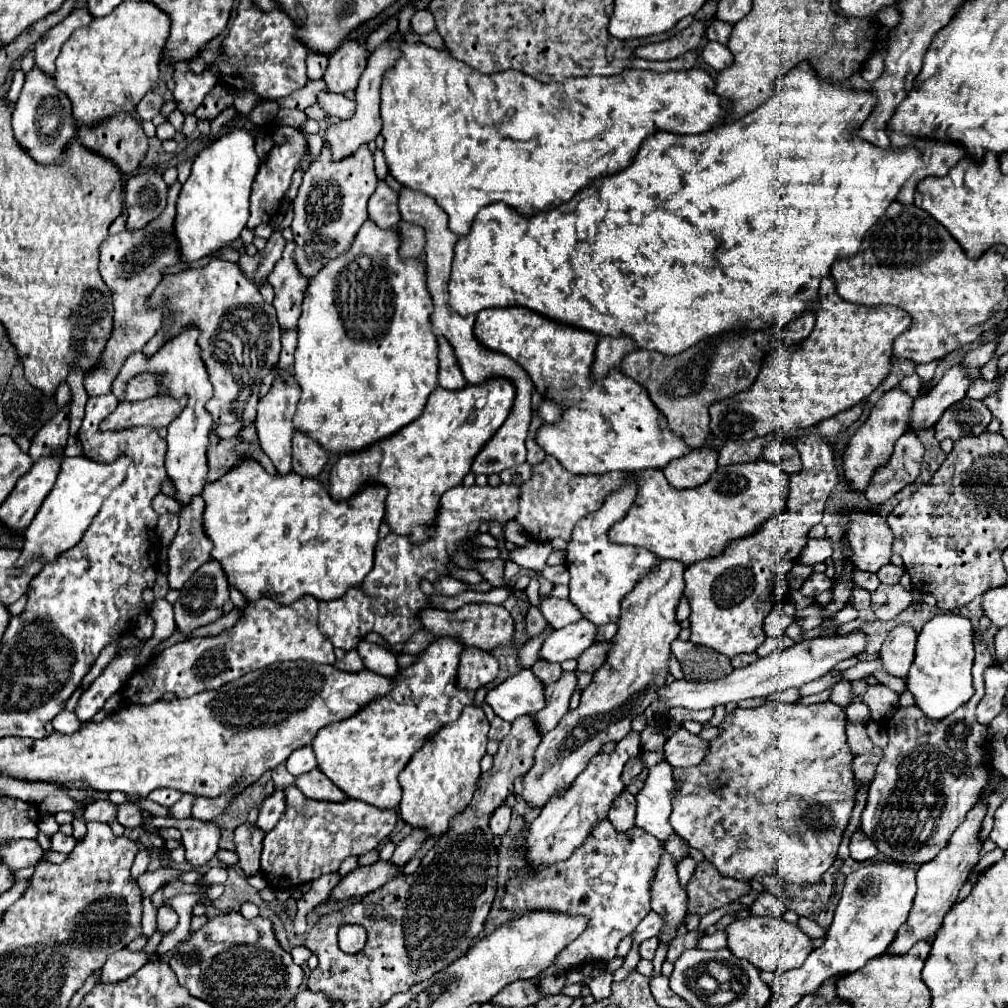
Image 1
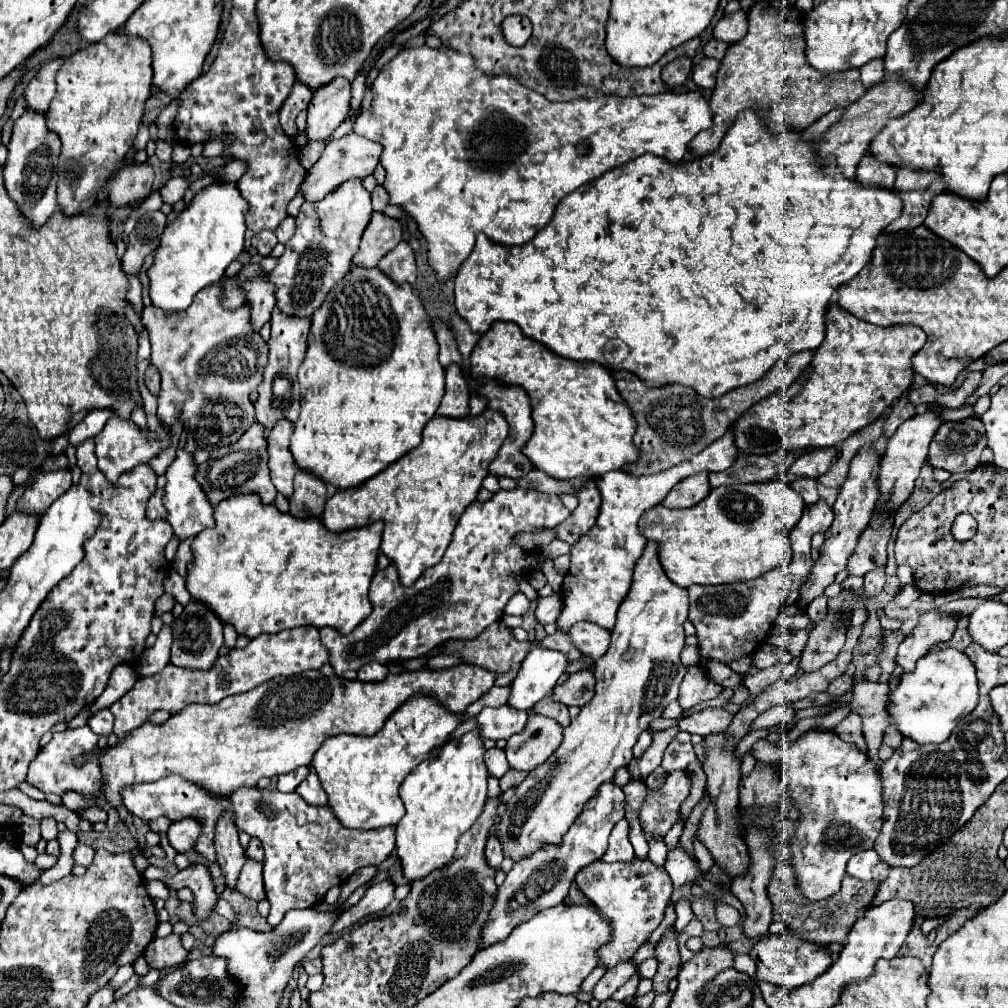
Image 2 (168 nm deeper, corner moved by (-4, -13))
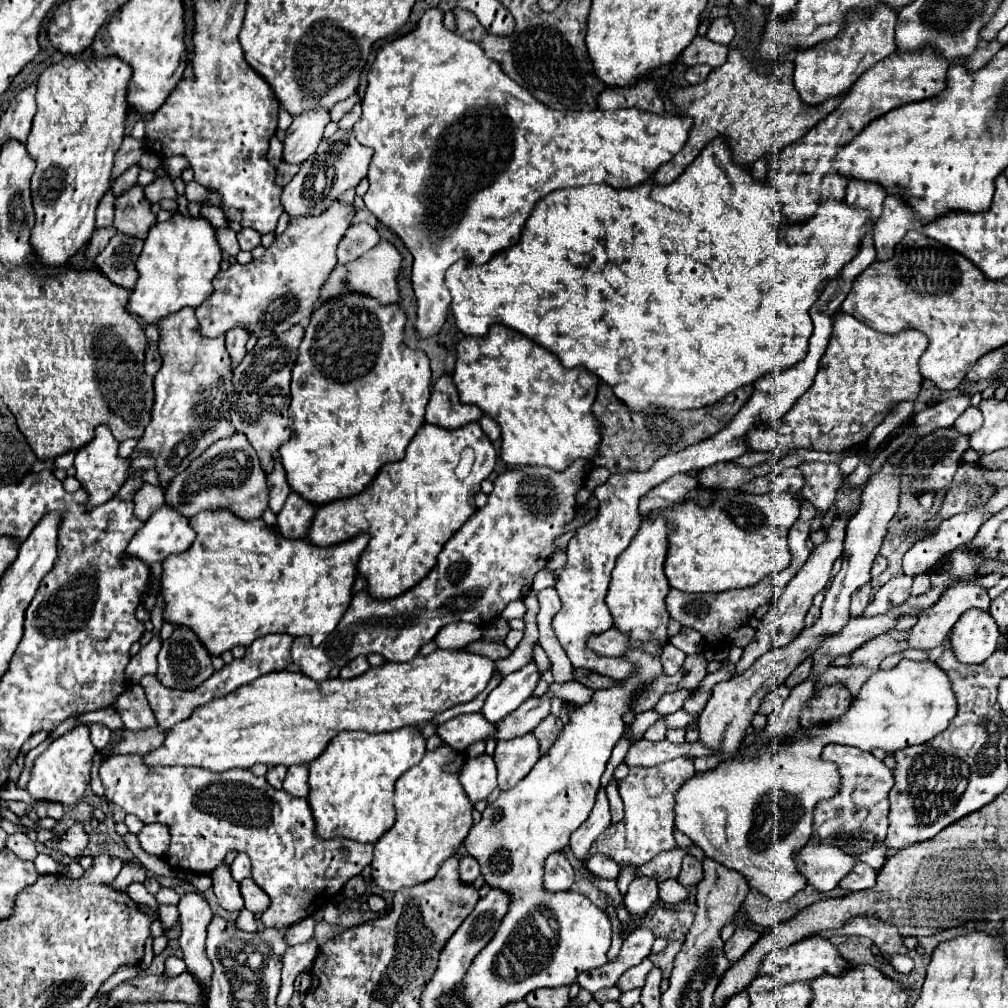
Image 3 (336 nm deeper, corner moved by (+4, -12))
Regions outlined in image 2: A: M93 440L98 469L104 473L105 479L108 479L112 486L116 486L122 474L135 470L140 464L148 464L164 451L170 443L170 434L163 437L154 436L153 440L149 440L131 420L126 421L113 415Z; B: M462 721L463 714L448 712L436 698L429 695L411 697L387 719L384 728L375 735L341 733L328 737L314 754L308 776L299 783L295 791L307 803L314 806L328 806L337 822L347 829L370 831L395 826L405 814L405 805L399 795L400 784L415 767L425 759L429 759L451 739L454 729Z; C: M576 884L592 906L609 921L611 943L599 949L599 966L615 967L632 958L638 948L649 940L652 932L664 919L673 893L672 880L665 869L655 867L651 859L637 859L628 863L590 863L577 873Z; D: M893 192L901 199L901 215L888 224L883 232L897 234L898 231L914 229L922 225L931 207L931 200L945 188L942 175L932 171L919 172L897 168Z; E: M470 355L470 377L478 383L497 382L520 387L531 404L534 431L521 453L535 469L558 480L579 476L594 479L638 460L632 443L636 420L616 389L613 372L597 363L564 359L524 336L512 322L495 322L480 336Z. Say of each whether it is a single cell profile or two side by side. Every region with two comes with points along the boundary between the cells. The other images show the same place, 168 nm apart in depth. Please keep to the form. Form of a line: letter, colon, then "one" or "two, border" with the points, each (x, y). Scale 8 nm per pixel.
A: one
B: two, border (310, 767), (316, 773), (323, 788), (327, 805)
C: one
D: one
E: one

